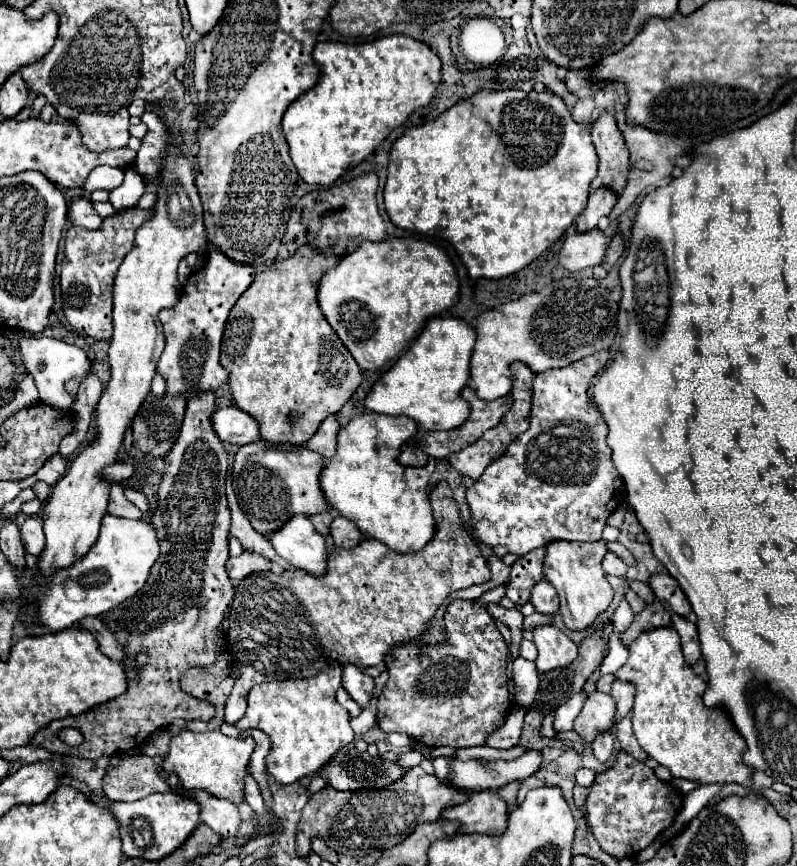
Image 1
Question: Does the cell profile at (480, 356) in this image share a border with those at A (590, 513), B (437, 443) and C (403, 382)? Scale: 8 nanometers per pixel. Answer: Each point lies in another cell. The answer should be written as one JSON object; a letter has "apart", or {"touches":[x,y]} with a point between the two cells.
{"A":{"touches":[572,361]},"B":{"touches":[484,399]},"C":{"touches":[471,354]}}

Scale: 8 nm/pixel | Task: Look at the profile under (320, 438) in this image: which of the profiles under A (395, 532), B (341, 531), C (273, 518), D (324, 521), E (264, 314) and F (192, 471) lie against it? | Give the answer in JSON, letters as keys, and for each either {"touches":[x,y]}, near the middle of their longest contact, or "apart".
{"A":{"touches":[335,444]},"B":"apart","C":{"touches":[315,451]},"D":"apart","E":{"touches":[318,427]},"F":"apart"}

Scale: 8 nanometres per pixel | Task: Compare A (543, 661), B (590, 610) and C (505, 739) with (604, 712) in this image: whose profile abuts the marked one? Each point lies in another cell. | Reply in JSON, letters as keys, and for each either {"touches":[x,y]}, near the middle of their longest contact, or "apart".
{"A":"apart","B":"apart","C":"apart"}

